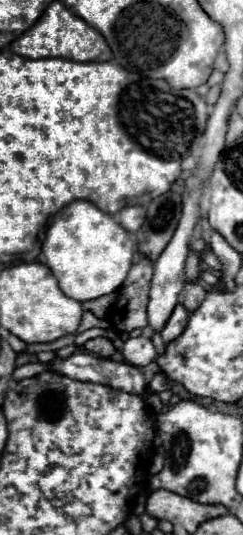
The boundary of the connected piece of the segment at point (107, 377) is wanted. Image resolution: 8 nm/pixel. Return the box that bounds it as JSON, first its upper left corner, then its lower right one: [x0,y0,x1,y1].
[46,355,148,395]

